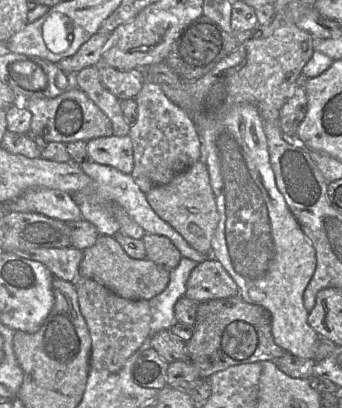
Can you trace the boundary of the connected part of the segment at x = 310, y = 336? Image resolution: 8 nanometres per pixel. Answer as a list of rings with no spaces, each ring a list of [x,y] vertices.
[[[168,84],[159,86],[175,105],[190,115],[201,140],[202,161],[207,166],[219,212],[219,223],[211,243],[211,256],[237,284],[240,298],[270,312],[275,343],[297,357],[314,359],[319,335],[308,324],[309,312],[304,306],[303,295],[316,268],[316,254],[276,185],[264,120],[258,109],[249,103],[239,103],[231,106],[226,112],[206,113],[199,108],[199,102],[184,89],[174,89]]]

